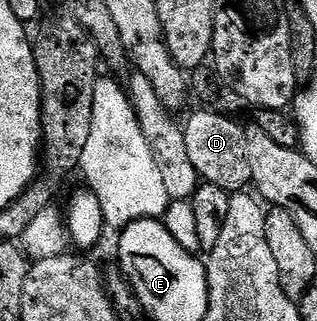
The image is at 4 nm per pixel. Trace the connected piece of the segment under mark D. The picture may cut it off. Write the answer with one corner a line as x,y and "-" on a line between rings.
199,110
182,125
185,138
185,150
189,150
189,162
197,170
200,181
221,186
229,193
242,192
251,184
249,170
249,150
247,149
247,133
244,125
222,116
215,110

